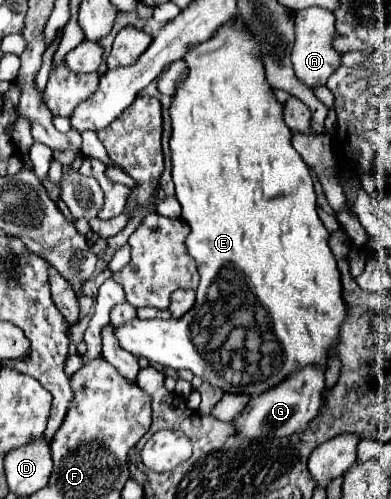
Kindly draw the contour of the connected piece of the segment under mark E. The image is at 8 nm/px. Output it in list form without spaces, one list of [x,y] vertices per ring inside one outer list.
[[[240,18],[222,24],[210,40],[192,46],[184,54],[184,62],[188,64],[188,74],[182,82],[176,84],[176,92],[170,104],[170,120],[172,120],[172,138],[170,138],[170,152],[172,152],[172,178],[176,186],[176,198],[182,206],[182,218],[192,228],[190,236],[186,238],[188,252],[194,256],[200,272],[200,286],[196,290],[196,304],[194,308],[182,316],[182,320],[132,320],[120,326],[114,326],[114,336],[118,338],[122,350],[144,356],[150,362],[172,370],[192,370],[202,380],[218,386],[224,392],[244,392],[244,394],[262,394],[266,388],[272,388],[280,380],[284,380],[290,372],[304,368],[306,364],[322,364],[326,366],[326,352],[338,344],[340,338],[340,324],[346,314],[346,306],[342,300],[342,286],[340,286],[340,272],[336,268],[336,260],[328,246],[328,230],[324,228],[322,220],[318,218],[318,202],[314,192],[314,182],[310,176],[308,166],[300,158],[300,154],[292,146],[292,130],[284,122],[284,104],[280,104],[274,96],[272,86],[266,80],[266,70],[262,64],[258,40],[246,30]]]

